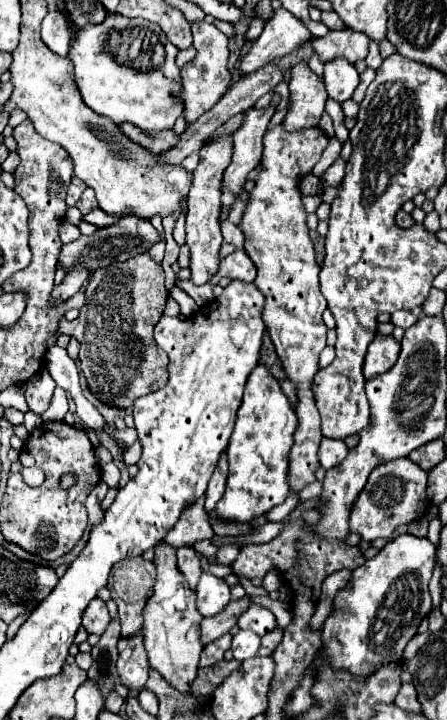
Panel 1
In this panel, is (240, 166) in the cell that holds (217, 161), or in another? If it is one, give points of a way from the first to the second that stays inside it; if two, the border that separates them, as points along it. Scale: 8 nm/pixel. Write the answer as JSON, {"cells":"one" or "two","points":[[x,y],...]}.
{"cells":"two","points":[[221,222],[220,217],[222,216],[222,202],[220,197],[222,196],[223,174],[225,173],[227,166],[230,164],[232,156],[232,135]]}

